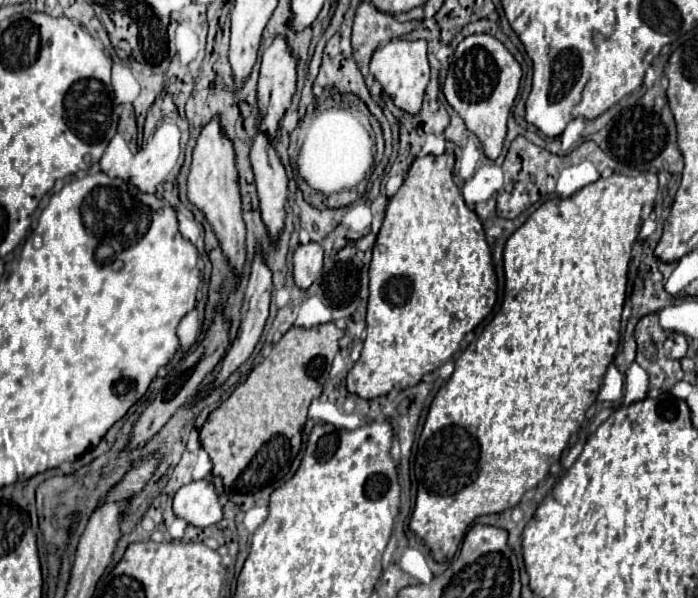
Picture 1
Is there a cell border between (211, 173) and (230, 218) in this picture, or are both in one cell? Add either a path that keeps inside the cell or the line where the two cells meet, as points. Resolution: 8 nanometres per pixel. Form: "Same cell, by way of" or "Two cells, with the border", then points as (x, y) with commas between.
Same cell, by way of (220, 196)

